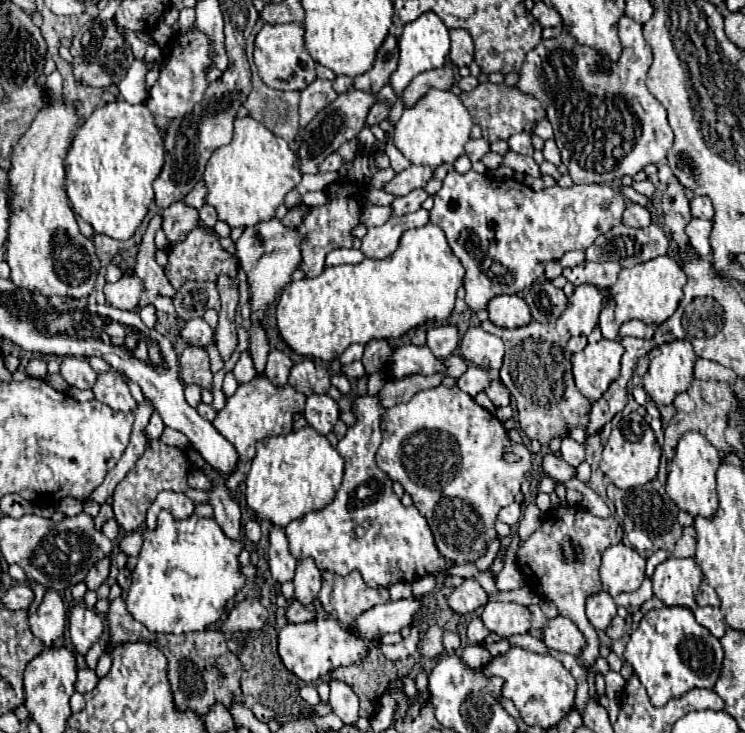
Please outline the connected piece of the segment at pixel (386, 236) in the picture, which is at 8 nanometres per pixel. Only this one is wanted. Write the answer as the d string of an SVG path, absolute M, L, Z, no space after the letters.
M424 208L406 214L406 216L390 216L384 226L368 228L366 236L362 238L362 252L368 258L386 258L390 256L402 238L402 234L410 228L420 228L428 222L428 212Z

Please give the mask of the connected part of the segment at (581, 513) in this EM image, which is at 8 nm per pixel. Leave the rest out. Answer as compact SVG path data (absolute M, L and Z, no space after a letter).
M560 506L544 514L542 526L518 548L516 564L520 566L528 586L542 598L552 600L558 606L560 616L566 616L578 624L578 630L586 636L586 648L576 656L578 664L590 672L598 658L598 634L586 618L586 600L602 590L598 568L602 552L622 542L622 526L614 516L598 518L580 506Z

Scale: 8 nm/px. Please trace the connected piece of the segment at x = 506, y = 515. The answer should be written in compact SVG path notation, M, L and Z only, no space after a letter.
M512 502L510 506L506 506L506 508L502 508L502 510L500 510L498 520L500 520L500 522L504 522L504 524L508 524L508 526L514 526L514 524L518 524L520 514L522 514L520 504L518 504L518 502Z

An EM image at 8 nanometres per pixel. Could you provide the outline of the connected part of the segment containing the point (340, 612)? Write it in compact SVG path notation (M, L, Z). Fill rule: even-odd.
M358 570L348 576L322 572L322 590L318 594L322 608L338 618L338 622L350 630L354 618L376 604L390 600L386 588L370 588L364 584Z

